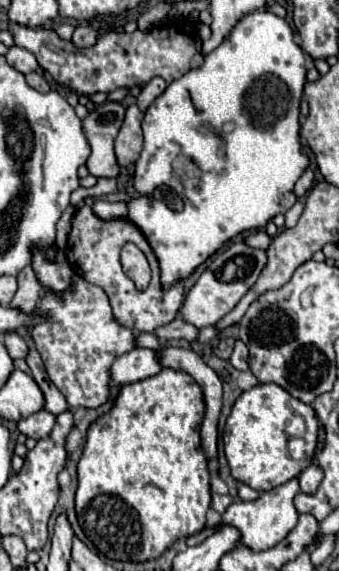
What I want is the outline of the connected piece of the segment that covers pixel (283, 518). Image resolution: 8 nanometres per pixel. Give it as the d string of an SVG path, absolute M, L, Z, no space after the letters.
M298 478L282 484L282 486L276 486L268 492L262 492L258 500L254 502L242 502L242 500L236 500L232 502L226 512L222 514L222 520L212 526L212 528L206 528L190 538L186 538L186 546L194 546L196 542L204 542L204 538L208 538L208 534L214 534L220 526L236 526L236 530L240 530L240 546L248 546L250 550L256 550L256 552L262 552L262 550L268 550L272 546L276 546L280 540L286 538L286 534L296 526L298 522L298 512L294 508L294 496L300 492L300 486L298 486Z

